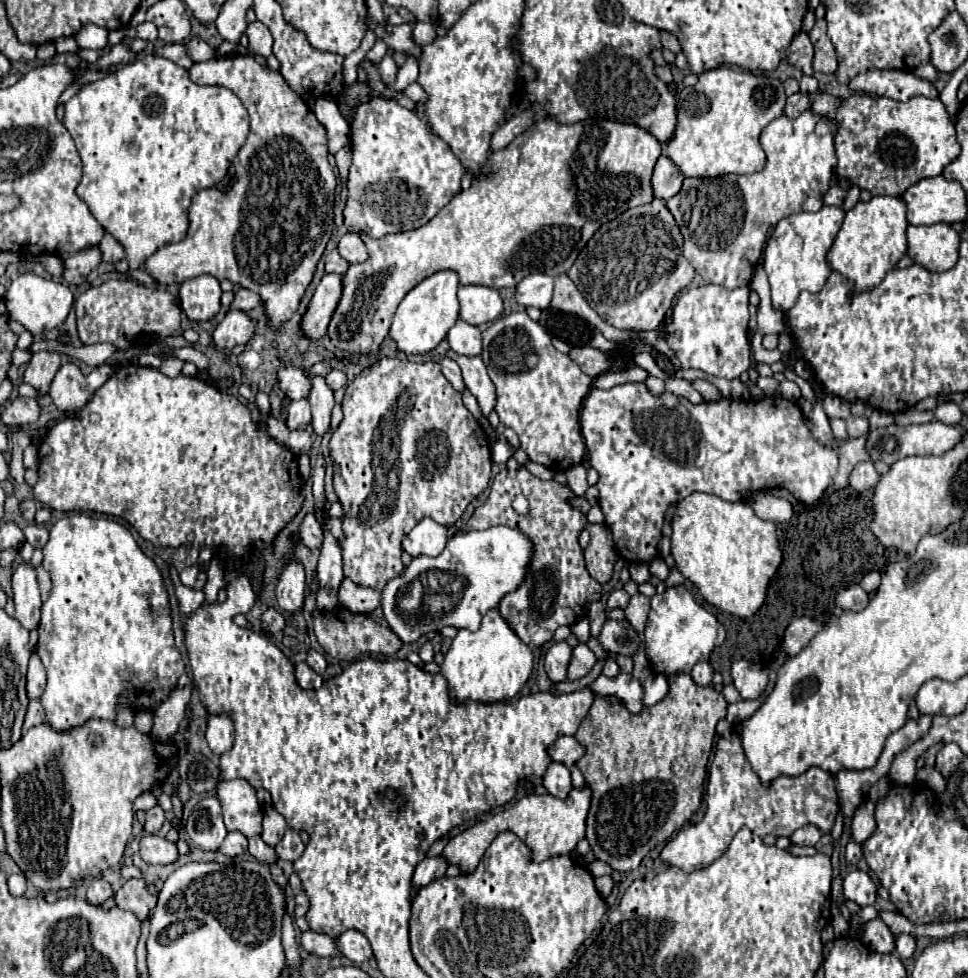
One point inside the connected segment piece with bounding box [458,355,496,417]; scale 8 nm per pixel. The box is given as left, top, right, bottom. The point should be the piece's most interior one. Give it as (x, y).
(475, 376)

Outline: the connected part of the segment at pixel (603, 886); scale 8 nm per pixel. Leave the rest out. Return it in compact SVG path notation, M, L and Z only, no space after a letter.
M610 875L598 877L598 879L596 879L596 889L598 889L598 893L606 899L606 897L612 893L612 889L614 889L614 881L612 881L612 877L610 877Z

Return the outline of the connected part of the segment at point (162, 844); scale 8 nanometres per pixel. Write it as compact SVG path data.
M146 835L140 841L140 857L150 865L170 865L180 857L176 843L158 835Z

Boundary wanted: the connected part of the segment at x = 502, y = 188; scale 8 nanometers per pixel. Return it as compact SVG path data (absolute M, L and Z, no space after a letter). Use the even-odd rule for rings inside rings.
M554 117L536 121L506 149L496 151L490 159L488 173L478 183L472 183L470 189L460 191L426 225L408 233L384 235L382 239L372 239L360 231L370 259L360 265L350 265L344 275L344 293L328 325L330 341L350 353L376 353L388 335L394 311L404 295L422 279L442 269L456 271L462 285L486 285L494 289L516 287L528 273L544 271L554 277L566 273L600 225L616 219L624 209L646 205L654 199L652 169L660 153L660 141L632 123L588 119L560 125Z

